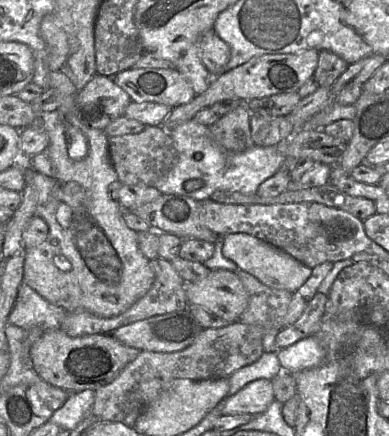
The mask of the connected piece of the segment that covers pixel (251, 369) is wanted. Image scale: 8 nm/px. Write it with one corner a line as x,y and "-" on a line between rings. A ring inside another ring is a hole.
267,351
256,362
244,366
229,376
229,395
239,392
248,383
265,378
273,380
283,371
278,352

